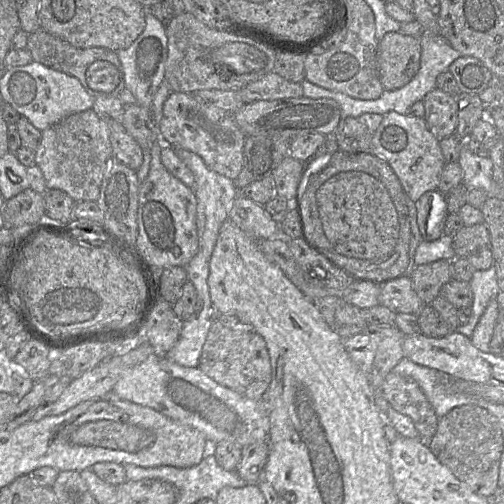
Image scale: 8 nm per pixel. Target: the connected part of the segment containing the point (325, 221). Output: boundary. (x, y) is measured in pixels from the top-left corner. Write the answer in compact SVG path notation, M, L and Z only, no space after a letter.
M360 171L341 172L328 179L316 193L324 233L334 249L364 260L387 259L399 238L399 218L386 187Z

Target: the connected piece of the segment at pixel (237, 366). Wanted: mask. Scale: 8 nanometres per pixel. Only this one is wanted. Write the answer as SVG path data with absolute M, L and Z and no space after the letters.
M214 320L203 345L198 368L218 384L252 400L260 400L271 379L271 363L266 342L256 332L234 331Z

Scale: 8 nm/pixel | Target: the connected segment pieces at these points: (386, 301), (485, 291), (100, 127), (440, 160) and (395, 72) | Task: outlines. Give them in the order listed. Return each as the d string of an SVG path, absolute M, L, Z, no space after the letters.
M409 275L380 284L379 304L396 313L418 315L424 303L416 294Z
M492 266L487 270L475 271L469 283L473 293L472 314L469 322L466 325L460 326L458 331L470 338L487 305L498 294L495 267Z
M92 110L67 116L42 131L35 163L41 169L47 189L59 189L75 202L97 201L103 176L113 158L109 125Z
M397 112L383 116L373 134L371 152L382 157L398 177L405 193L415 203L428 191L438 190L446 165L438 138L430 131L424 117L411 117Z
M388 32L378 42L376 66L385 90L402 88L420 67L420 39L400 32Z

